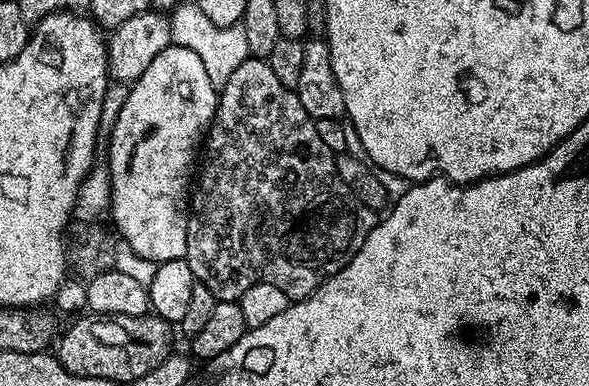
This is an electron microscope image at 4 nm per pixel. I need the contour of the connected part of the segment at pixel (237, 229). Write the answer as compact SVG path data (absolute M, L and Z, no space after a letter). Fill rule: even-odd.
M249 58L244 60L242 66L238 66L238 70L234 70L234 74L230 74L230 78L219 89L216 116L212 119L212 127L206 133L206 152L207 148L209 160L205 162L201 172L199 169L198 179L195 181L194 191L190 196L186 259L196 281L204 284L206 290L210 290L210 294L216 296L217 301L239 301L241 294L250 290L250 286L262 282L270 282L274 286L278 286L278 290L282 290L290 298L306 297L319 284L326 282L334 274L338 274L338 270L342 270L342 266L346 266L350 262L350 258L354 258L354 254L358 254L362 242L366 242L370 230L378 222L377 213L372 212L370 206L358 203L352 197L352 191L348 189L346 182L342 182L342 178L338 178L336 156L328 149L326 142L322 142L322 137L319 136L316 129L316 121L303 109L296 92L278 80L278 76L272 71L267 59Z

